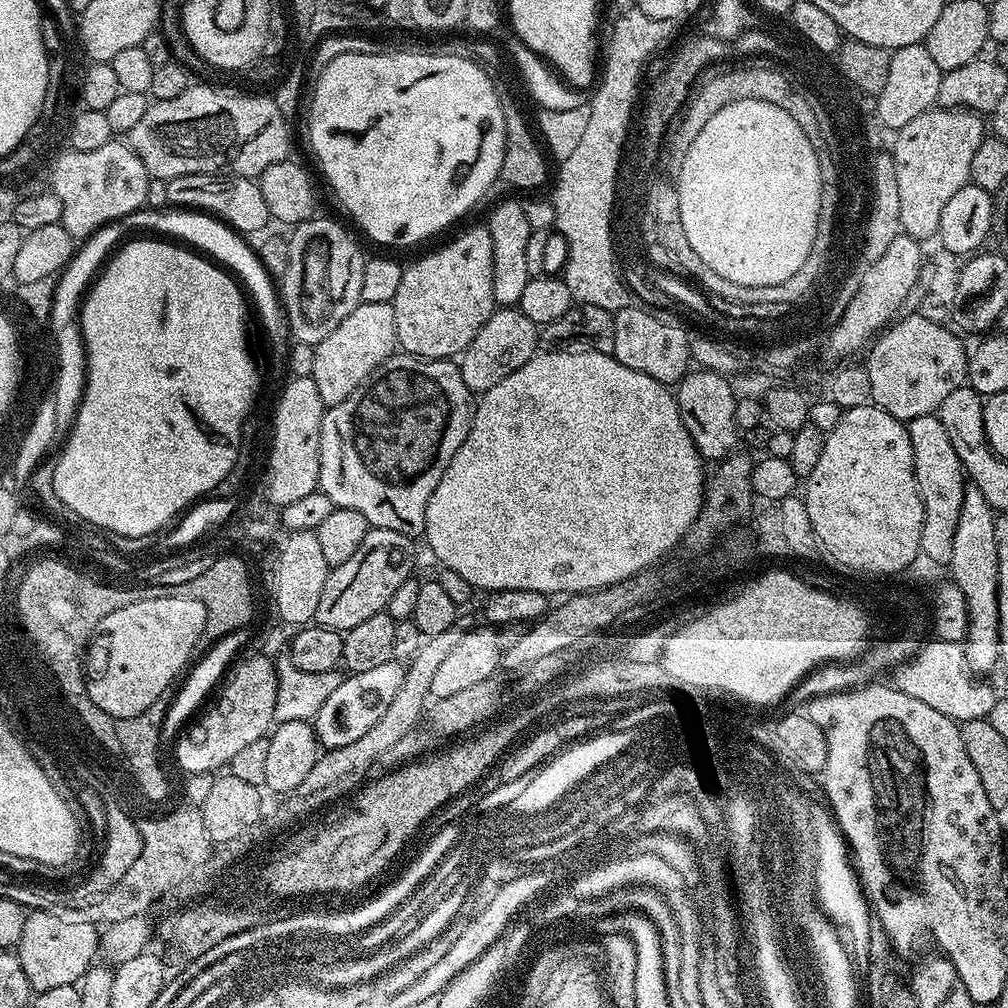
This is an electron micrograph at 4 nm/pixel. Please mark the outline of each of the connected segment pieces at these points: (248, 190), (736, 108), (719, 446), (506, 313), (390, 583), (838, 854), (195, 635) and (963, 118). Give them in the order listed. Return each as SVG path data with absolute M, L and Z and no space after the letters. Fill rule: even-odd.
M186 174L168 181L169 205L177 209L189 209L215 216L224 221L229 228L240 234L260 232L270 217L266 210L266 202L262 198L262 190L255 179L244 174Z
M753 98L736 99L718 110L706 126L698 133L698 138L690 145L689 153L682 162L680 175L674 180L678 196L678 206L681 212L682 228L690 246L694 248L699 258L710 266L711 270L743 286L778 286L797 273L814 246L815 231L820 220L820 168L819 160L812 155L810 139L802 132L798 124L786 112L770 102L758 101Z
M692 370L675 385L674 395L682 422L694 442L701 458L708 462L724 460L737 446L738 429L734 418L734 406L738 399L733 381L717 372Z
M497 307L482 330L474 334L470 346L466 346L466 350L458 357L462 382L466 382L473 394L482 394L490 390L490 386L498 386L506 374L514 374L518 366L526 366L526 362L530 362L530 358L537 355L537 352L538 325L530 322L530 318L526 318L519 307Z
M369 527L366 538L362 538L362 542L358 545L358 551L347 562L342 562L342 566L329 571L326 586L322 586L322 598L318 602L315 623L343 634L354 630L354 626L366 622L366 618L370 618L373 614L385 611L398 586L413 579L412 567L416 564L416 548L412 544L415 544L413 537L398 534L398 530Z
M825 805L818 814L815 822L816 839L818 846L818 872L817 881L822 898L822 910L835 924L844 948L848 951L851 963L860 970L870 966L870 949L872 939L870 933L876 922L879 922L870 896L864 891L863 875L858 863L858 857L852 851L846 832L834 814L831 805ZM860 967L860 968L859 968Z
M153 598L134 602L114 614L106 614L92 632L84 657L84 685L94 702L114 719L126 719L142 714L168 687L177 683L176 675L189 667L196 652L196 643L208 622L206 606L191 598Z
M934 107L918 114L914 122L906 122L904 133L899 133L899 142L893 143L893 160L898 174L898 206L900 207L900 226L903 235L912 236L915 240L927 242L940 230L942 206L958 194L970 182L970 162L978 146L986 138L986 120L979 112L962 108Z

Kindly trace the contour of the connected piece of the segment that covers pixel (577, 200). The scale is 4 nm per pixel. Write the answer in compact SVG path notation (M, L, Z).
M624 10L619 13L620 17L616 21L612 20L610 26L615 31L615 35L612 38L611 52L608 53L608 74L605 76L604 88L599 92L599 96L590 96L590 103L588 109L590 110L590 122L585 125L584 132L581 133L581 138L578 140L577 149L573 150L570 154L570 158L559 161L558 168L560 173L555 173L554 184L556 180L556 189L550 193L550 199L554 206L554 214L556 215L556 223L554 225L555 231L561 232L566 238L566 246L568 247L568 261L564 267L562 273L562 279L566 282L566 286L570 290L573 301L578 304L585 304L586 306L602 306L602 310L611 312L613 314L621 312L626 307L629 307L633 303L629 296L624 296L626 291L624 288L620 288L620 280L616 280L616 272L612 272L612 252L608 252L608 200L612 197L612 172L615 172L616 166L616 152L622 150L622 142L629 137L630 131L628 131L628 122L631 116L634 116L634 109L631 107L632 94L635 86L641 86L644 76L643 68L647 66L648 59L651 58L652 52L656 52L668 39L672 36L672 28L674 28L673 21L659 20L658 18L650 18L645 12L639 10Z

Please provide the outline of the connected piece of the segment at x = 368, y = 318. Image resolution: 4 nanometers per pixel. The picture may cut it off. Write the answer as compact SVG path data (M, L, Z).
M362 302L314 347L316 353L311 377L314 386L318 386L318 394L322 394L322 402L325 406L331 406L350 398L350 394L354 394L354 390L362 386L364 379L397 351L394 310L391 304Z

